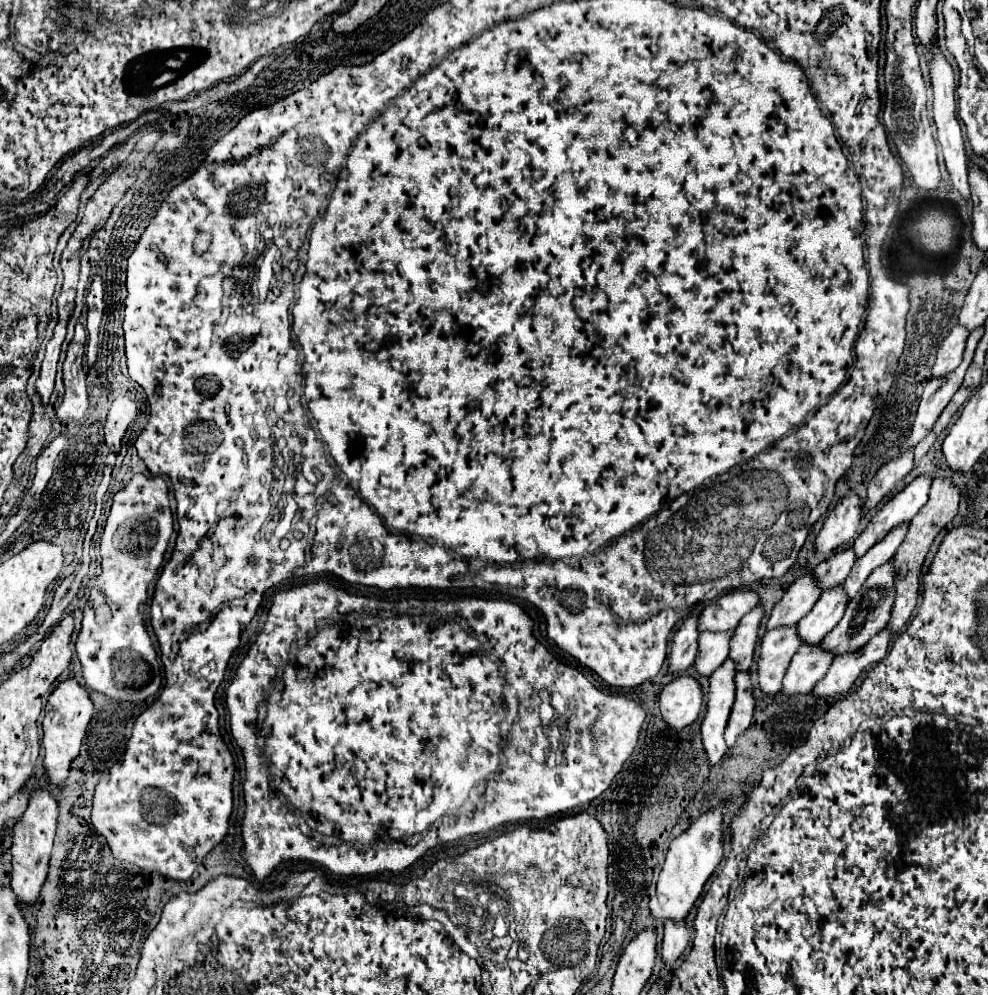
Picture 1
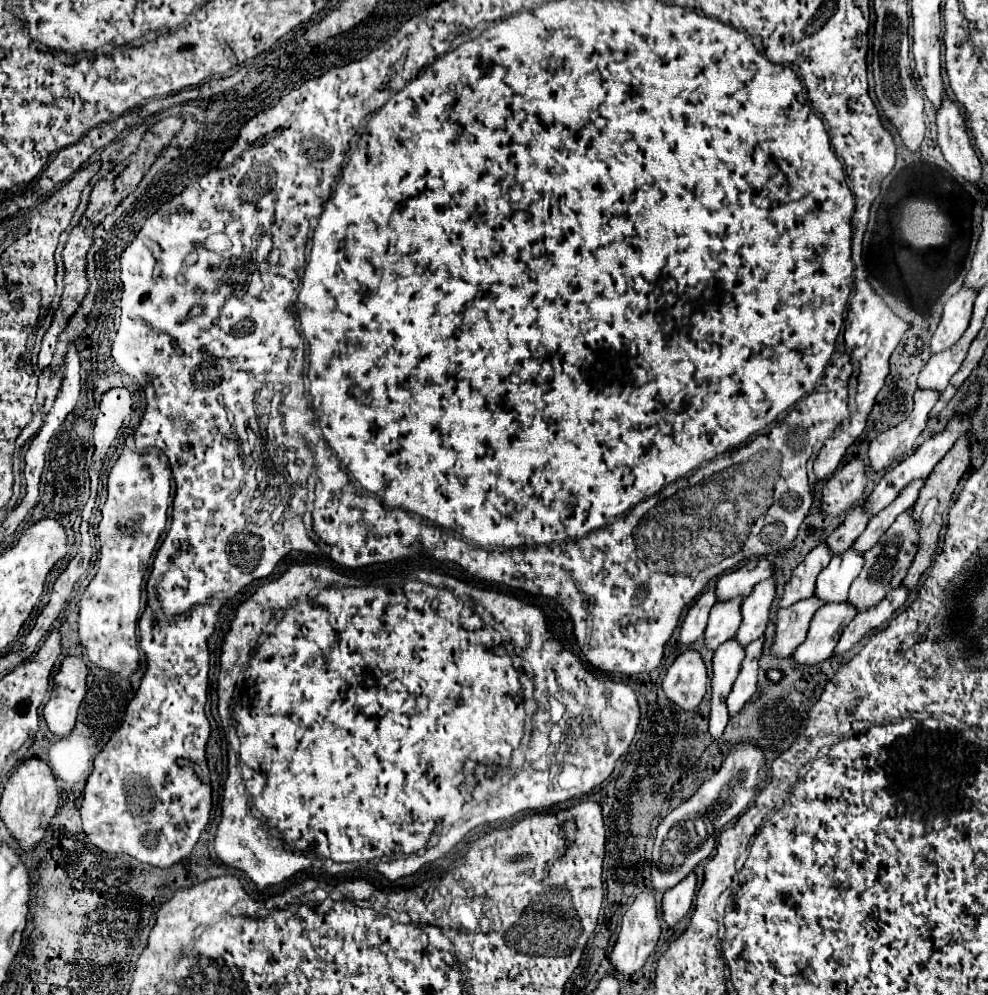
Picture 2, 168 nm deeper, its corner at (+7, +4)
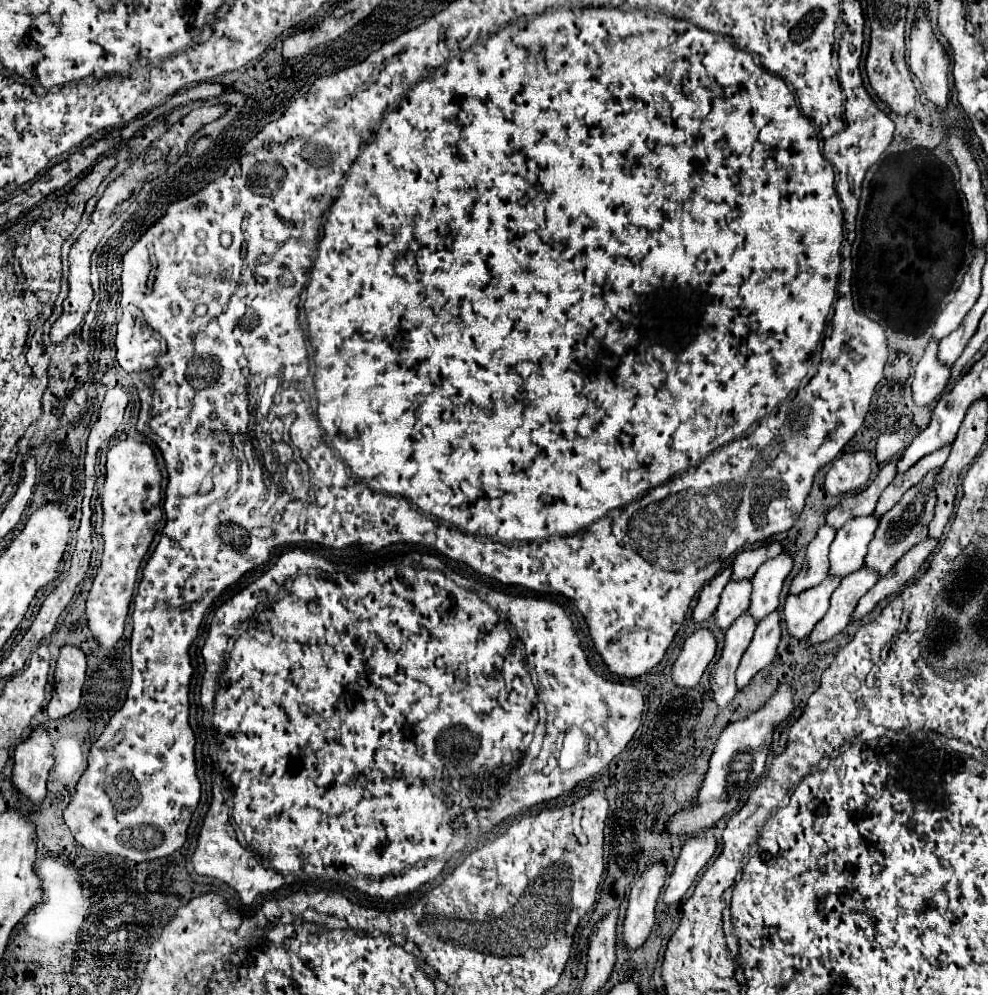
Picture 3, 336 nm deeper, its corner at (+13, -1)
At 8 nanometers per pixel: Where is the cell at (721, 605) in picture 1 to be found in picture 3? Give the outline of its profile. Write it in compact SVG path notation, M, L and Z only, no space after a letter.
M771 541L771 543L761 545L761 547L739 551L735 561L733 561L733 577L731 579L753 577L755 571L759 569L759 565L763 565L763 561L777 557L781 551L783 551L783 547L779 541Z

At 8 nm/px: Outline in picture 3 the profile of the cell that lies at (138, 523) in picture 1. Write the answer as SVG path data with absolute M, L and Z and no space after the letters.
M125 439L107 451L107 477L103 485L103 561L87 599L87 621L95 641L113 647L125 627L137 571L157 533L161 519L161 471L149 443Z

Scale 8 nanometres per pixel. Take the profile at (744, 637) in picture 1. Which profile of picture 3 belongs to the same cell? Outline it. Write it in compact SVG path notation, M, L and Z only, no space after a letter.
M783 551L781 555L767 559L753 575L753 595L751 595L749 613L757 621L779 607L783 581L791 573L791 569L793 569L793 557L789 551Z

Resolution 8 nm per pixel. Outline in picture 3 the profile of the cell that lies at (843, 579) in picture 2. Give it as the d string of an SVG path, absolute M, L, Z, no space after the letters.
M871 513L865 517L853 517L837 531L829 553L831 575L845 577L847 573L863 565L863 559L867 555L867 545L871 543L877 525L879 519L875 517L875 513Z

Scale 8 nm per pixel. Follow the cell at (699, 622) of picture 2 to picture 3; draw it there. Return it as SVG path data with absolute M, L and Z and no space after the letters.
M731 565L725 567L721 573L717 573L699 593L697 605L693 609L693 621L705 621L707 617L711 617L719 605L719 597L723 587L729 583L731 579Z

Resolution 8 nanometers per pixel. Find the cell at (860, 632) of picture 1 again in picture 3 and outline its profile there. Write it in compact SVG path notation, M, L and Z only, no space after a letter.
M941 467L929 471L917 485L913 485L911 489L905 491L905 495L901 497L901 501L899 501L893 509L889 509L889 511L881 517L879 529L877 529L875 539L871 541L869 553L867 553L867 557L865 557L865 565L871 565L875 571L881 573L881 577L883 577L883 573L887 573L887 569L891 569L891 565L895 565L895 561L899 561L899 557L903 557L903 553L907 553L907 549L911 549L911 545L915 545L917 541L923 541L923 539L927 537L927 527L929 527L929 523L931 523L931 519L933 519L933 509L935 509L935 503L937 503L937 501L935 501L933 487L937 485L937 475L939 475L939 471L941 471Z

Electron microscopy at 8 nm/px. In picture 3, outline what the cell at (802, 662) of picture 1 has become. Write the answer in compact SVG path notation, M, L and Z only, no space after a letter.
M865 565L861 569L857 569L855 573L845 575L841 579L841 585L831 595L829 611L811 631L809 643L815 645L821 641L829 641L833 635L841 633L847 627L847 623L851 621L851 615L853 615L853 609L855 609L859 597L863 597L863 593L867 593L877 581L879 581L879 573Z

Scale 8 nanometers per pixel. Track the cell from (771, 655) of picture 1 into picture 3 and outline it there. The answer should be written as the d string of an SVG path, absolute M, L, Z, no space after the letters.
M825 577L819 585L789 595L785 601L785 621L793 637L805 639L829 609L829 597L839 587L839 577Z

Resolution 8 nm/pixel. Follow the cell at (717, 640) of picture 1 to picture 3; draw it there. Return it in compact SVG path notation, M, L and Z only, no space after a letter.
M751 579L729 581L721 593L721 601L715 611L717 627L725 631L743 611L749 609L749 601L751 601Z

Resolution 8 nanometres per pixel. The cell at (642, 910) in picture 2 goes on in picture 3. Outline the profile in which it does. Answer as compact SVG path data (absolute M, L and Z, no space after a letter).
M655 861L635 881L629 895L629 905L623 925L623 941L629 949L641 947L649 937L655 921L655 905L665 879L667 879L665 861Z

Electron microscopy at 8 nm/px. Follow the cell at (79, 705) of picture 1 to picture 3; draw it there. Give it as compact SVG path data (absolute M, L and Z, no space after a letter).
M63 645L55 667L55 691L47 705L51 719L73 713L81 701L81 689L85 683L87 659L83 649L75 645Z

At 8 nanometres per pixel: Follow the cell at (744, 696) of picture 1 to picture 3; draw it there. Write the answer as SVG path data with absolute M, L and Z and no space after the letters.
M771 611L763 617L757 625L751 645L747 647L739 669L737 669L737 687L745 687L757 671L767 667L775 659L775 651L781 639L781 625L779 625L779 611Z

